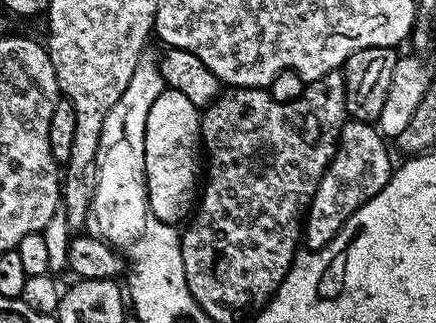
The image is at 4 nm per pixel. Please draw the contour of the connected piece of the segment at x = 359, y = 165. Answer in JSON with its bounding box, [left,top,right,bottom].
[304,118,392,251]

